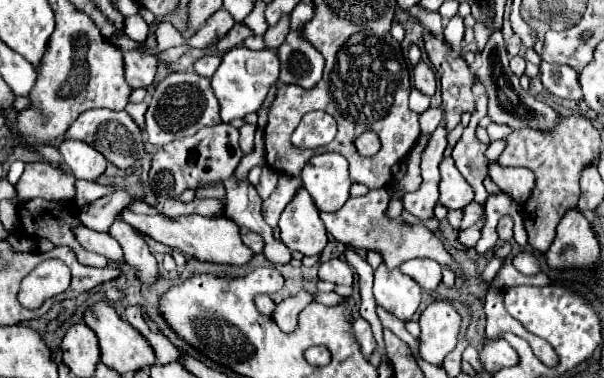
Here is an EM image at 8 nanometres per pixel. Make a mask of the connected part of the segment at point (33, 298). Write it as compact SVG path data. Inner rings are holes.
M44 261L42 273L28 273L22 279L20 304L27 309L36 309L44 299L60 295L70 285L70 269L62 261Z

